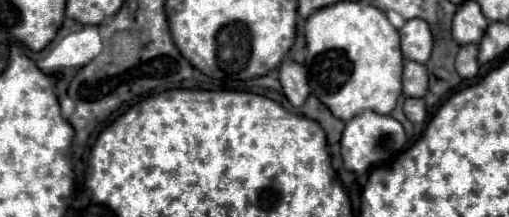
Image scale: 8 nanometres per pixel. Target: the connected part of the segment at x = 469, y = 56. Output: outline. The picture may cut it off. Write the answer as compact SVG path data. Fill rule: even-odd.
M466 44L460 46L458 54L456 54L456 72L462 78L474 78L478 74L478 60L476 60L478 48L476 44Z

